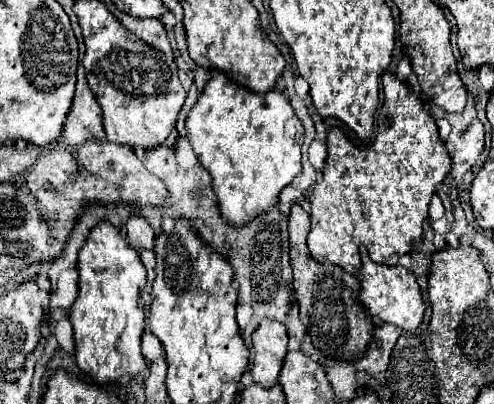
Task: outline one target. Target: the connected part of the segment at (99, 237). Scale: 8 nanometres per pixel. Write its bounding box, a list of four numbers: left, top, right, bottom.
[68,223,148,385]

